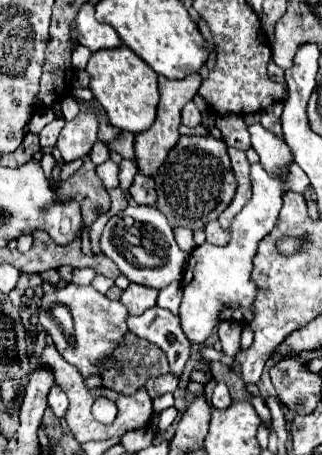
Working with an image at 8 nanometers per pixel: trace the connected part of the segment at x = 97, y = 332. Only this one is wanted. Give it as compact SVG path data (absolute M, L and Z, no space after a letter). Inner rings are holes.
M44 282L44 296L40 300L40 306L36 306L34 310L30 310L30 316L36 314L40 326L52 336L56 350L72 364L76 366L84 376L98 372L96 362L104 360L106 356L112 354L112 350L122 342L122 336L128 332L126 328L126 318L128 318L128 310L124 310L124 306L120 302L108 300L104 294L96 292L92 286L76 286L76 284L68 284L66 288L58 288L56 284ZM56 304L64 304L68 306L72 320L74 320L74 334L72 338L68 338L62 330L62 326L56 322L56 318L52 316L52 308Z

